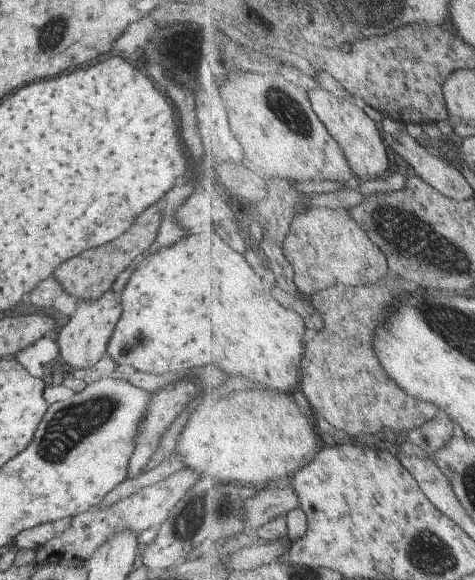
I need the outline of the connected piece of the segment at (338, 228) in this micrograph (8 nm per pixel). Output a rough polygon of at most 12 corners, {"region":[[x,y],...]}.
{"region":[[303,206],[282,252],[308,298],[375,285],[387,255],[347,209]]}

